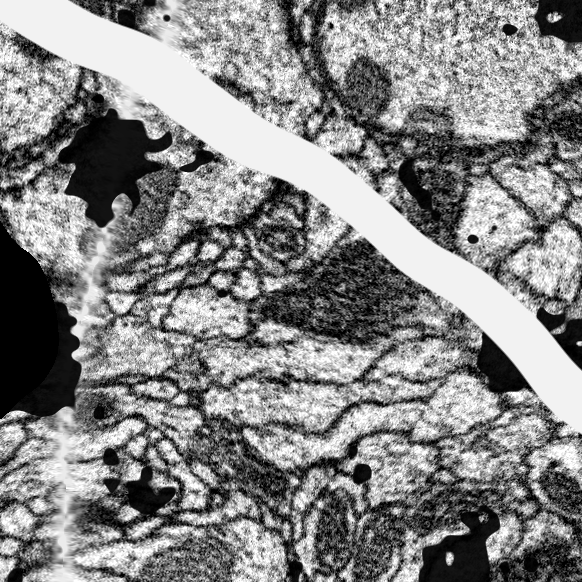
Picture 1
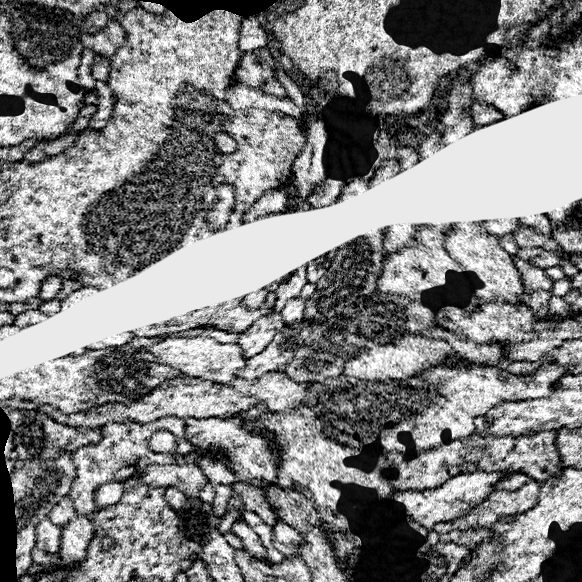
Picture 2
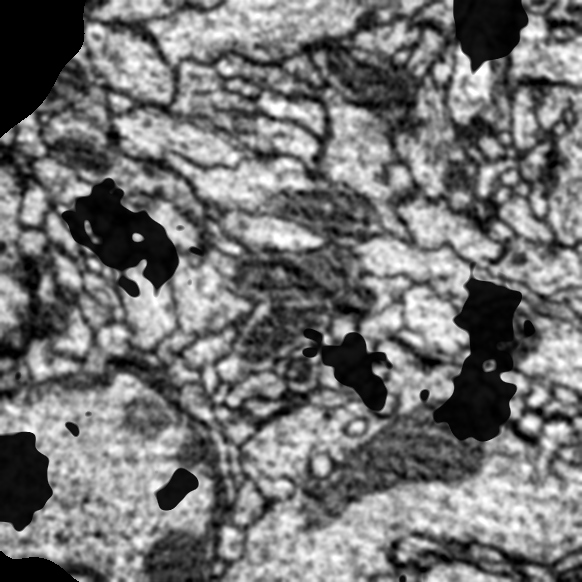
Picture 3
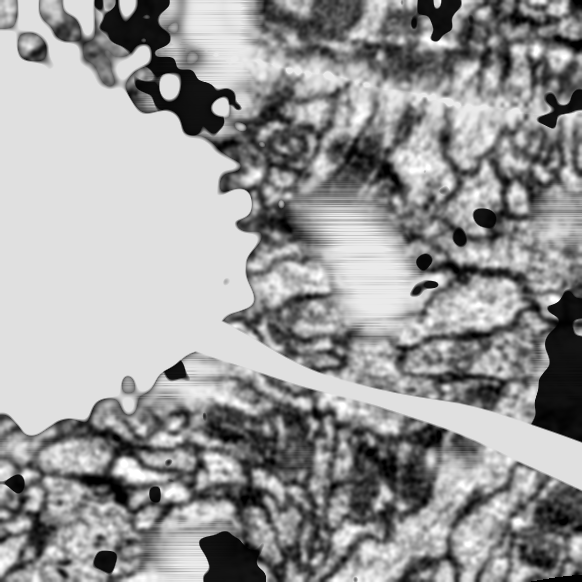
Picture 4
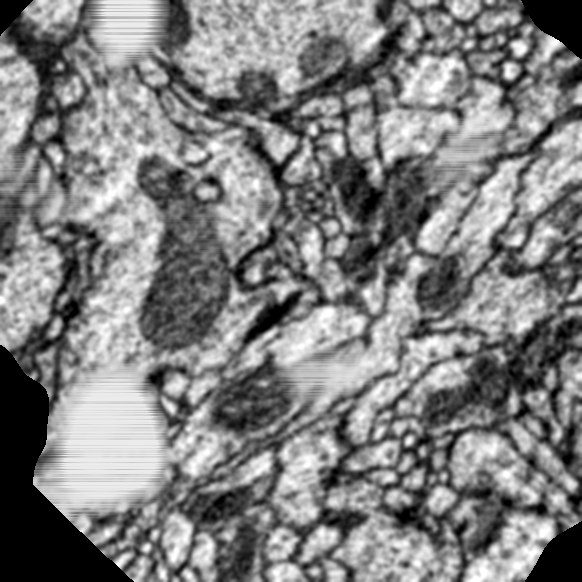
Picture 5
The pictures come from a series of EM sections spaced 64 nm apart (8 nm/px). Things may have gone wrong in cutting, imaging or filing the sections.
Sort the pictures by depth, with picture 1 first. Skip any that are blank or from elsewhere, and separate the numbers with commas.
1, 4, 5, 3, 2

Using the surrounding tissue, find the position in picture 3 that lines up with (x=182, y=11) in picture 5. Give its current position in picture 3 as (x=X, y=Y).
(x=156, y=549)

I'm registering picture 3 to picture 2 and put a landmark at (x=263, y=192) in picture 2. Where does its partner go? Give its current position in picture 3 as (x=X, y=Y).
(x=325, y=409)

